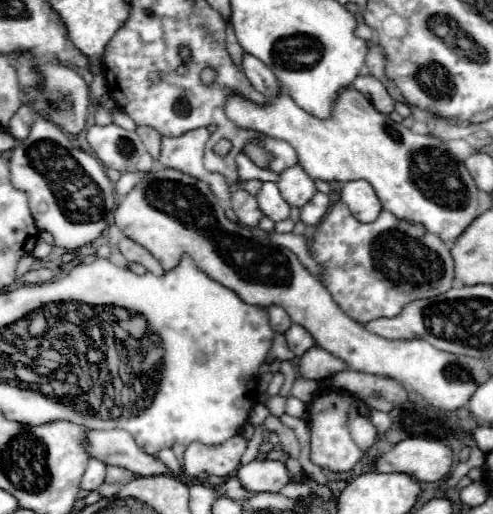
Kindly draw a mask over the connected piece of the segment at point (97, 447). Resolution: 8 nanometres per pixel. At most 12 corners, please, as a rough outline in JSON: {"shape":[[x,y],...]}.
{"shape":[[121,429],[87,431],[89,455],[141,477],[169,473]]}

